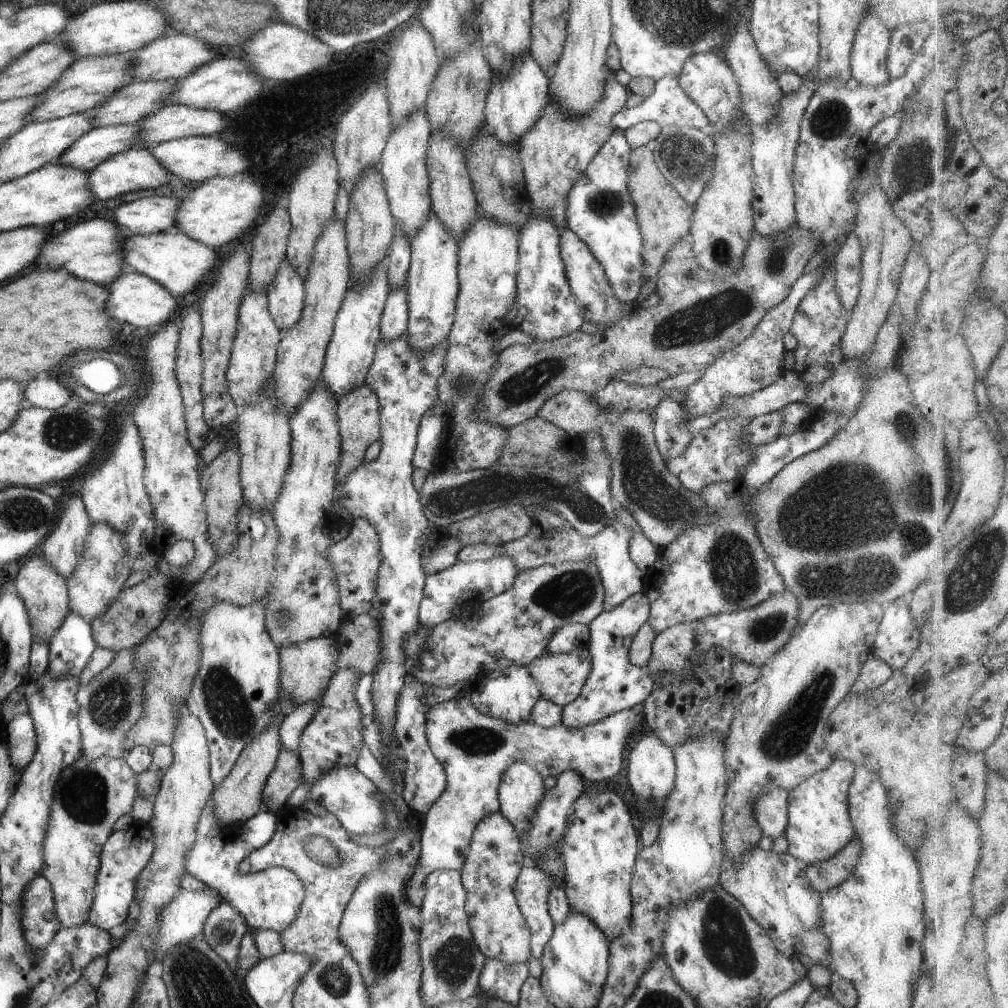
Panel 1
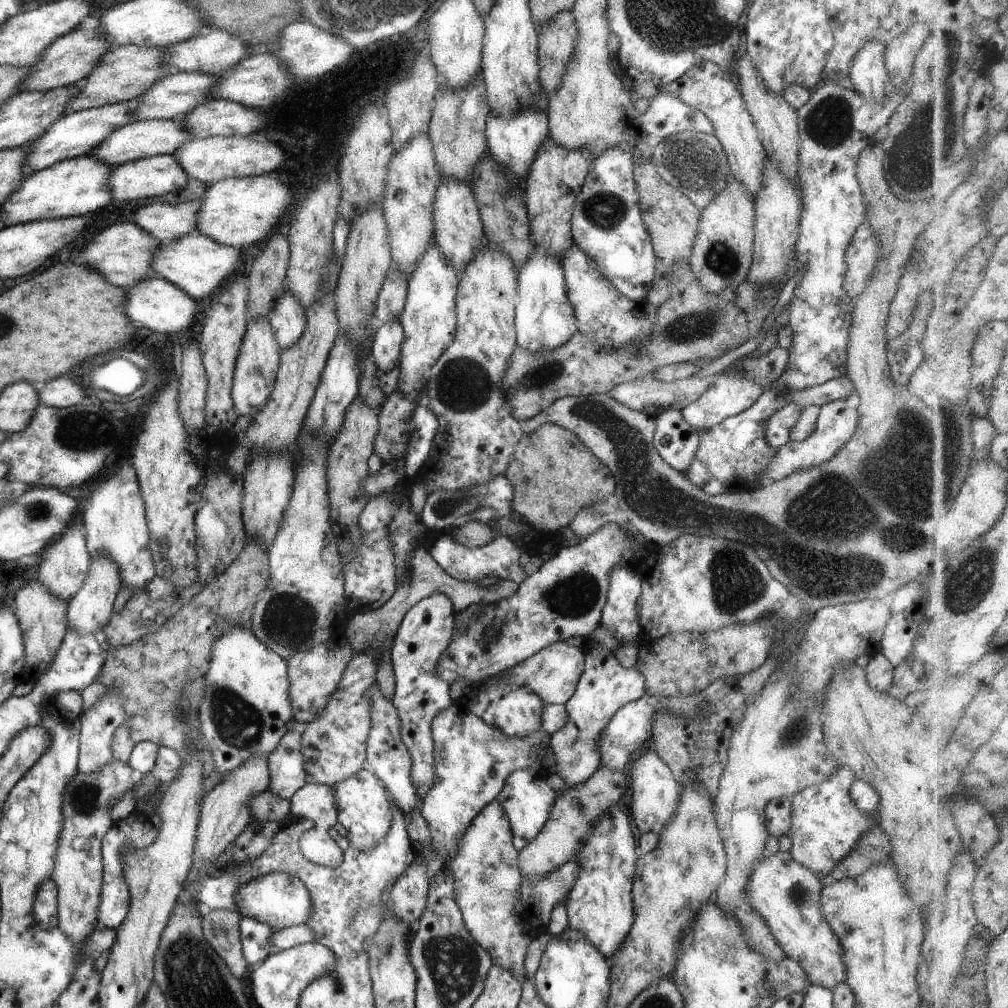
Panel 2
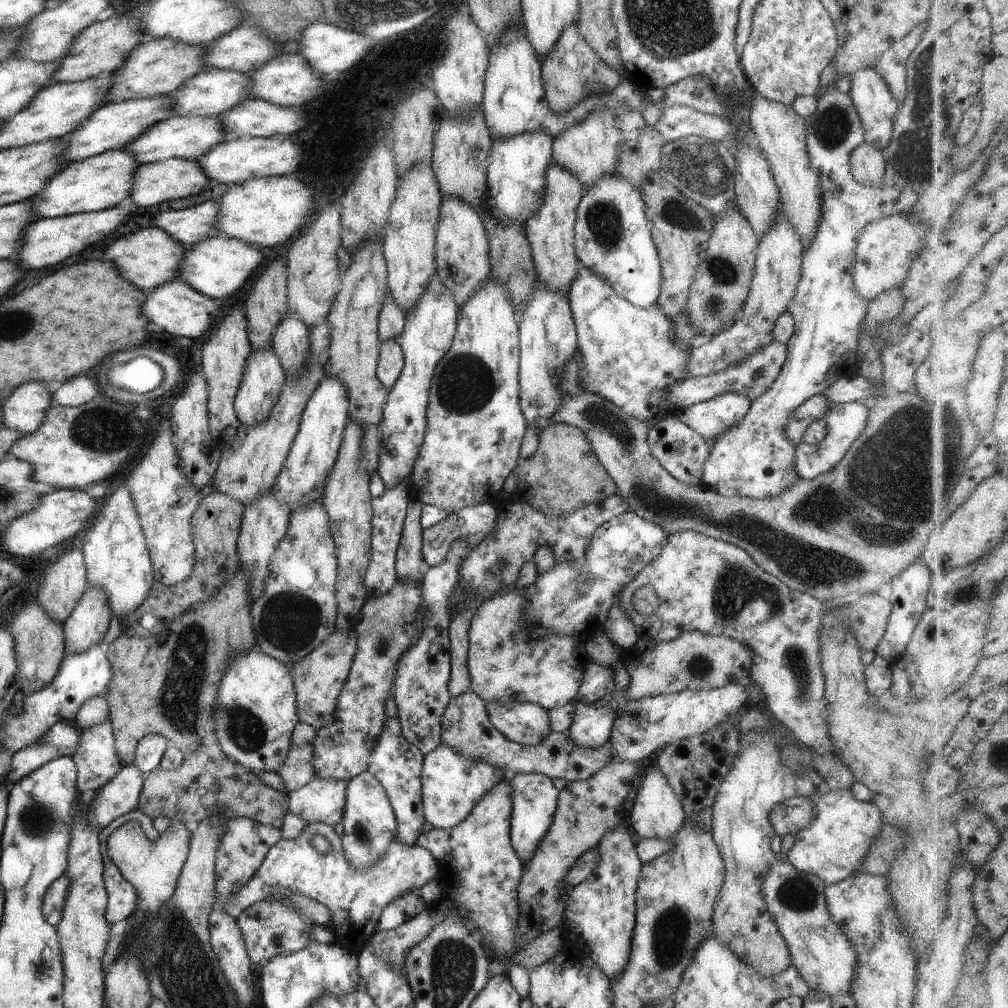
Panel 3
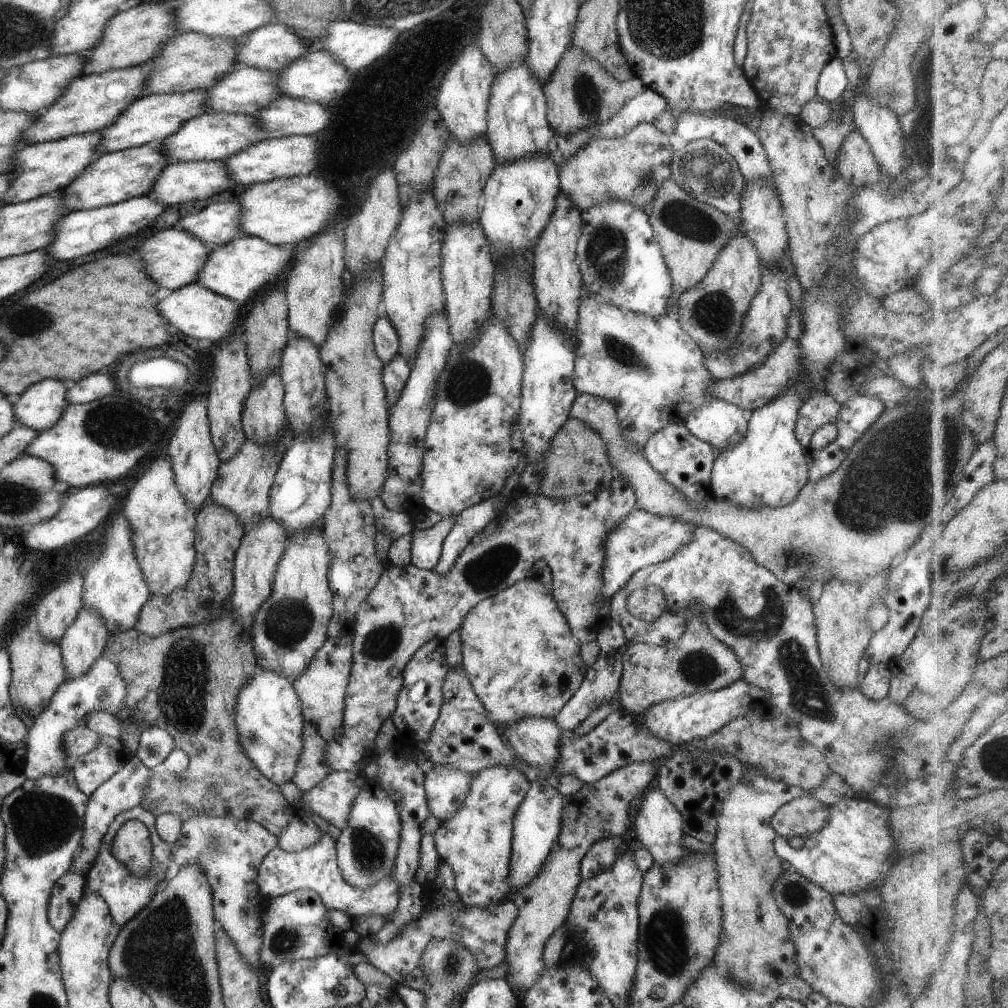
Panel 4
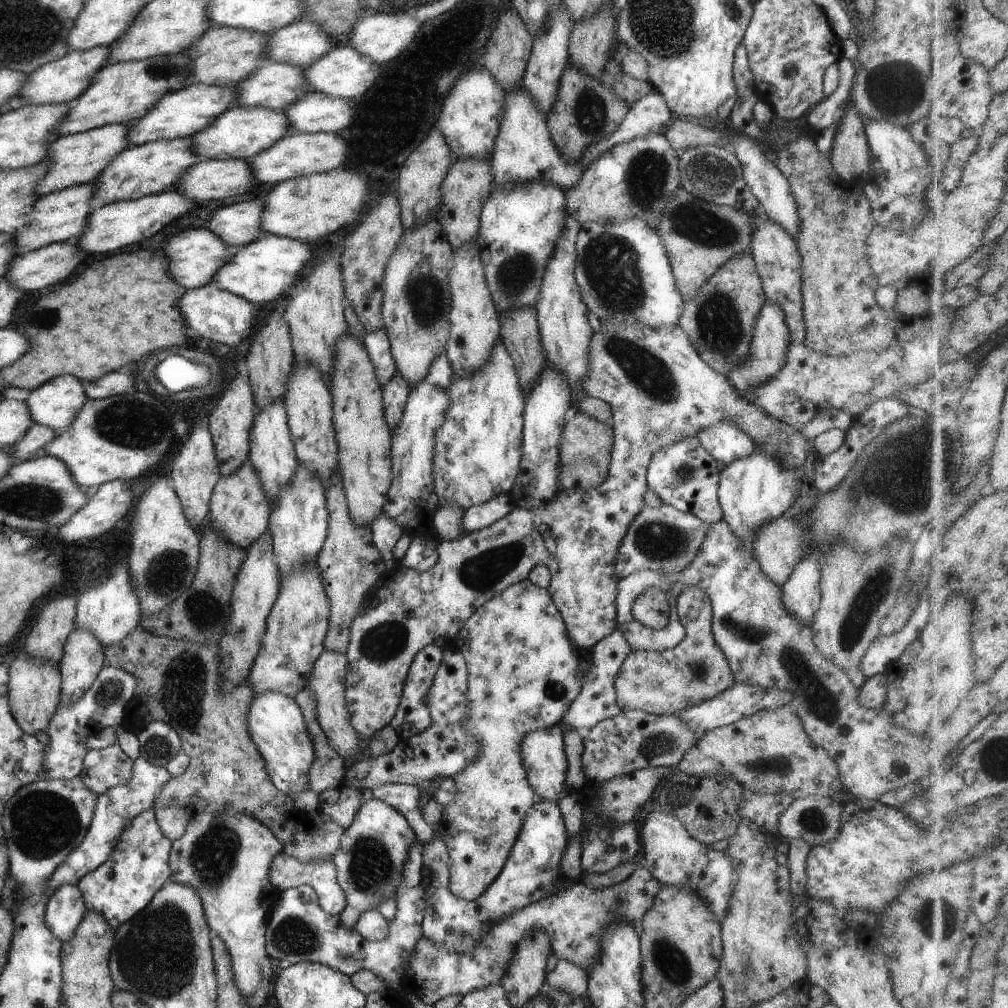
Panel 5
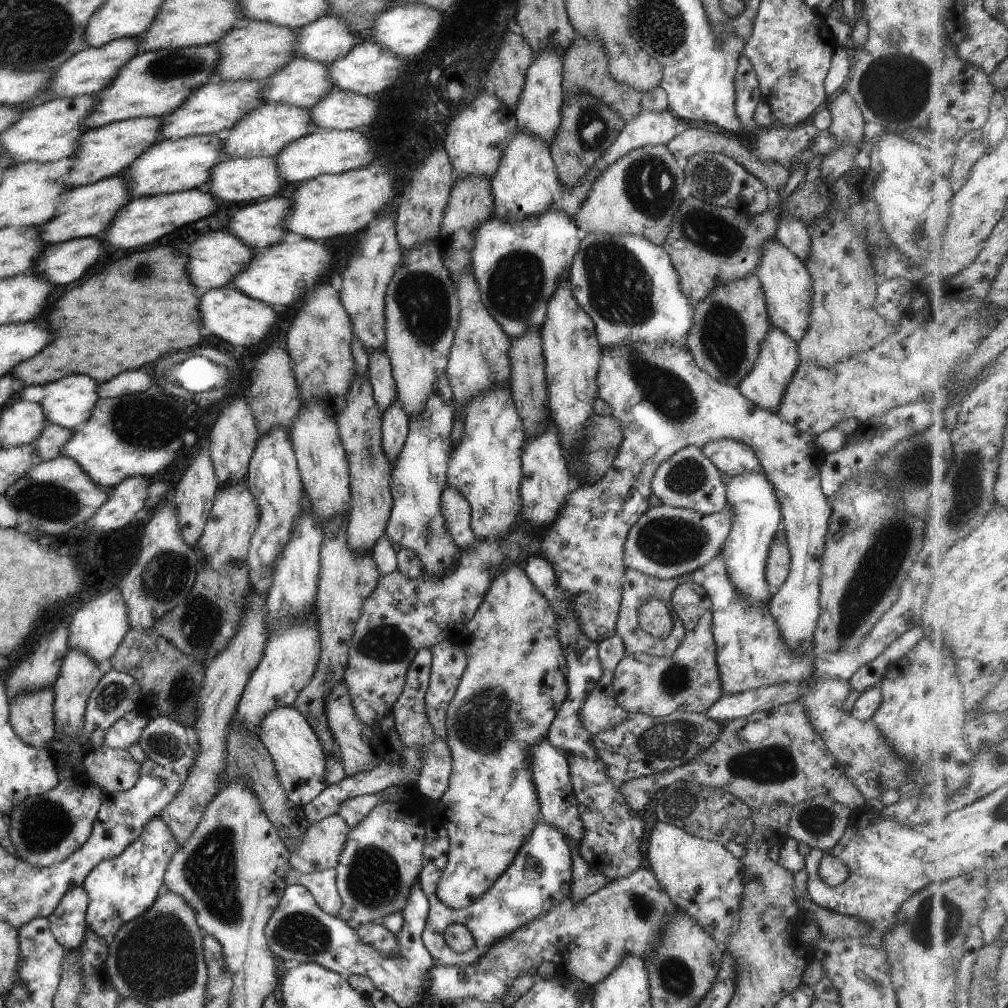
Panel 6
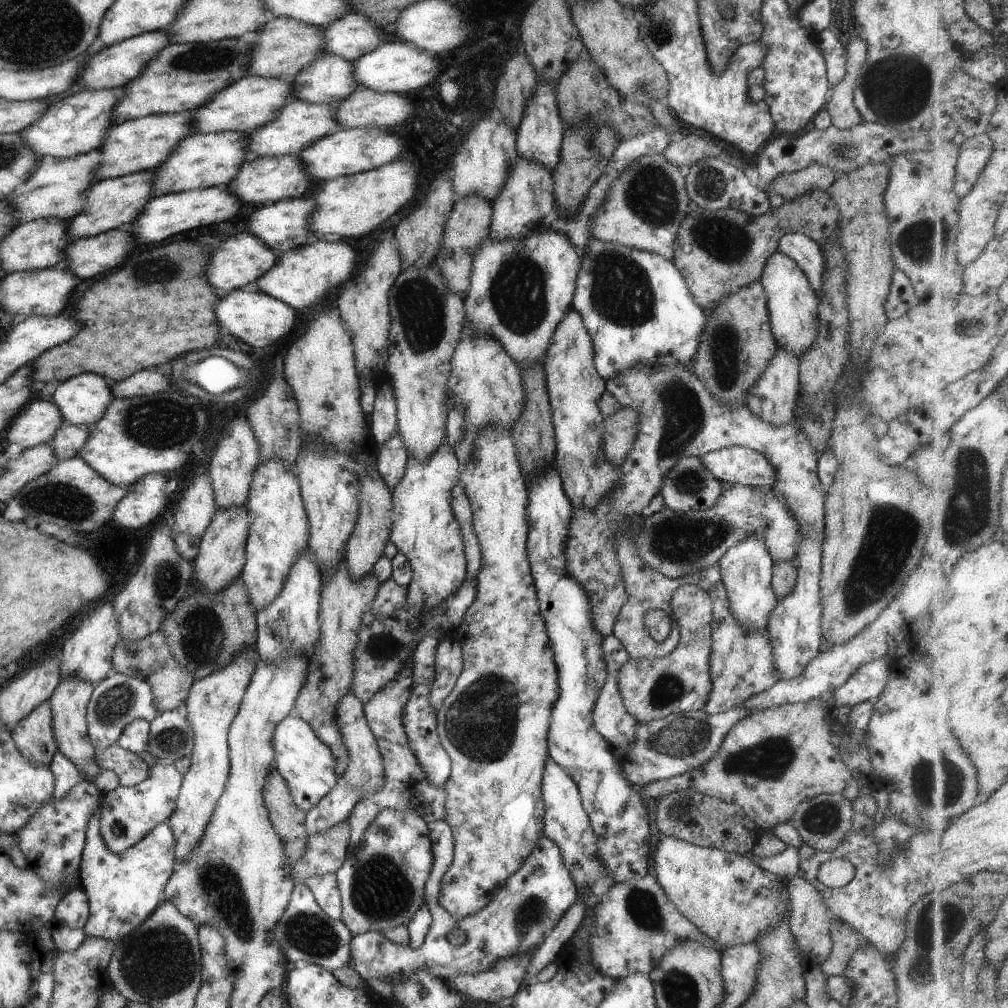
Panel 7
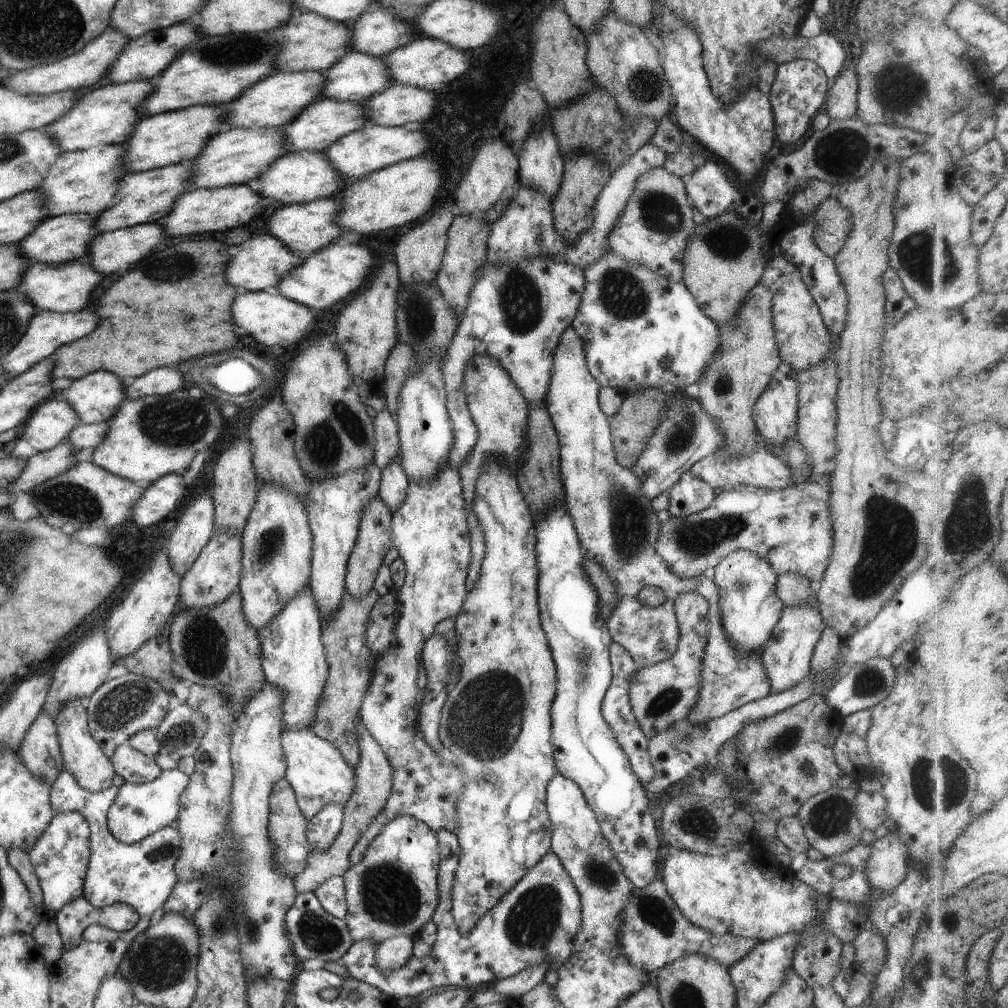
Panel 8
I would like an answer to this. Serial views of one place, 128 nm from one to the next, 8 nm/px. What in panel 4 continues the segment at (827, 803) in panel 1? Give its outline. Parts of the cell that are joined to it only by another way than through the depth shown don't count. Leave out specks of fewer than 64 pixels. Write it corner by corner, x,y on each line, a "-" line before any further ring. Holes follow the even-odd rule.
854,796
841,798
827,808
826,823
803,839
803,846
799,850
773,840
775,855
830,896
836,893
854,895
866,891
867,887
877,886
898,858
894,854
894,841
887,827
893,807
881,808
867,798

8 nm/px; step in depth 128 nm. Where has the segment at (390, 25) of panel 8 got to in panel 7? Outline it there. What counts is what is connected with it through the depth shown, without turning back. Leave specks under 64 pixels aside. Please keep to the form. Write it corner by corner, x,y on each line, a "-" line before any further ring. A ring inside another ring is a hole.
351,11
322,27
323,55
335,55
349,62
375,50
385,41
384,32
371,26
363,14

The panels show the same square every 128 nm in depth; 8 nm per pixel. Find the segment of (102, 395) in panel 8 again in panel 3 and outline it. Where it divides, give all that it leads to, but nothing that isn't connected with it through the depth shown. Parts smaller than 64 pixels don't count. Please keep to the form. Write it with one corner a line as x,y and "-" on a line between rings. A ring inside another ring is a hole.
27,381
19,384
2,405
3,427
22,435
37,431
45,412
51,407
51,392
45,382

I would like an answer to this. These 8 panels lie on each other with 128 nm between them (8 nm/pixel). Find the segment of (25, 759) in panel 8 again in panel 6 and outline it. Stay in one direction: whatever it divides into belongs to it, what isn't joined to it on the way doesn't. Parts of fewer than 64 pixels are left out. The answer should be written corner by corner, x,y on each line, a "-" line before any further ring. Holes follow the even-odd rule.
53,686
49,688
39,688
39,692
21,692
13,700
9,700
11,728
17,733
23,744
33,746
33,748
48,749
48,744
54,739
53,722

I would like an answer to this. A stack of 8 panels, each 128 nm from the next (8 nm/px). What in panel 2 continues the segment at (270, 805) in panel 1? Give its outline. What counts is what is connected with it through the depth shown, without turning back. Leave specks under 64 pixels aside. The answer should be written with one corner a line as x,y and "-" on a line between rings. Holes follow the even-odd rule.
301,726
287,730
266,758
270,794
289,801
305,783
304,759
300,752

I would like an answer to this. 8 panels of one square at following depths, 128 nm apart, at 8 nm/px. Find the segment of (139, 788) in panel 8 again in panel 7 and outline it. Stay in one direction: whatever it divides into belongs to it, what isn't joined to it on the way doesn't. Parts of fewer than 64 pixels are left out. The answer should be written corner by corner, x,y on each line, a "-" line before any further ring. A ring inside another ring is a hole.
157,762
149,765
145,780
129,787
117,785
115,789
103,792
99,805
99,834
105,848
119,854
141,840
157,824
166,823
175,808
175,797
181,783
182,774
172,764

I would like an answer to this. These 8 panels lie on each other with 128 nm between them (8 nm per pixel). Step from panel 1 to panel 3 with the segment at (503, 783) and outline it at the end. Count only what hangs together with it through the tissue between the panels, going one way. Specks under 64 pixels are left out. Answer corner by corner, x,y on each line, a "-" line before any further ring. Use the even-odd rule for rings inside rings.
535,773
510,775
508,782
511,788
509,840
519,862
523,864
533,856
535,846
551,826
553,813
557,808
558,790
553,786
550,778

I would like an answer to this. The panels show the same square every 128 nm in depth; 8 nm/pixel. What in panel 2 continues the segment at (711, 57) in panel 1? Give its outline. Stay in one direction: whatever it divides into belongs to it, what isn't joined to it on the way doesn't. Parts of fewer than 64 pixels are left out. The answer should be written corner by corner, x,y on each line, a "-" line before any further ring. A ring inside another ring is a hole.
703,62
693,64
679,79
665,86
672,96
690,108
695,108
703,114
712,125
713,136
726,155
726,164
732,176
754,198
760,186
760,169
765,156
758,134
755,131
751,116
745,109
745,104
737,91
737,84
731,78
731,72
718,68
714,63

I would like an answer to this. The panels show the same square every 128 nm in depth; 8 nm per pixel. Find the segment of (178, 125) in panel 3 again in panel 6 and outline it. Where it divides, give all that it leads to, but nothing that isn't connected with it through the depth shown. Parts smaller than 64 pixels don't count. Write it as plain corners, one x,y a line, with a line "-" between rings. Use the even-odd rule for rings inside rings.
263,103
255,110
241,116
233,128
228,128
220,134
223,142
223,155
225,158
275,158
283,146
291,144
302,136
309,135
315,130
307,108
289,106
289,104

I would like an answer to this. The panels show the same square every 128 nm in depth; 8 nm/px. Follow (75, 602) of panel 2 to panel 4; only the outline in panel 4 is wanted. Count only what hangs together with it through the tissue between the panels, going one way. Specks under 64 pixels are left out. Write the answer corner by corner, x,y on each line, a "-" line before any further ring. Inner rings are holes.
81,606
77,617
58,641
67,677
84,674
102,656
110,635
104,619
90,607

